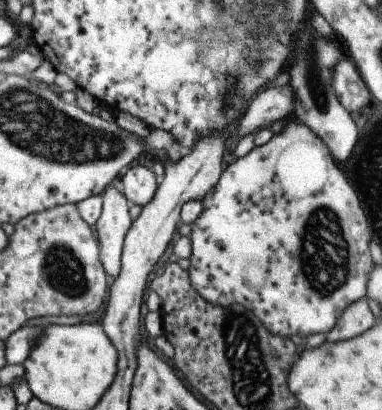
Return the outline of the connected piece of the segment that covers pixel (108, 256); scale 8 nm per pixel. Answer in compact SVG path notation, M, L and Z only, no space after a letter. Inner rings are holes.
M113 184L107 185L100 197L101 212L92 227L99 244L99 262L103 266L103 272L111 278L116 278L119 274L123 239L131 226L128 213L130 204Z

